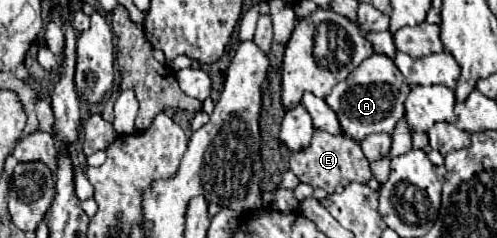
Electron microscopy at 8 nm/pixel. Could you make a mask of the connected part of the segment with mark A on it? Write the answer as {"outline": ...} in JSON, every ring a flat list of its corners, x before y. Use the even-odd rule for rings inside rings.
{"outline":[[374,52,360,66,356,66,344,82,338,82,334,90,326,96,328,106,338,114,342,130,354,140,362,140,366,134,388,132,392,134,398,118,404,114,404,102,410,88,404,82,402,74,394,66,394,60]]}

